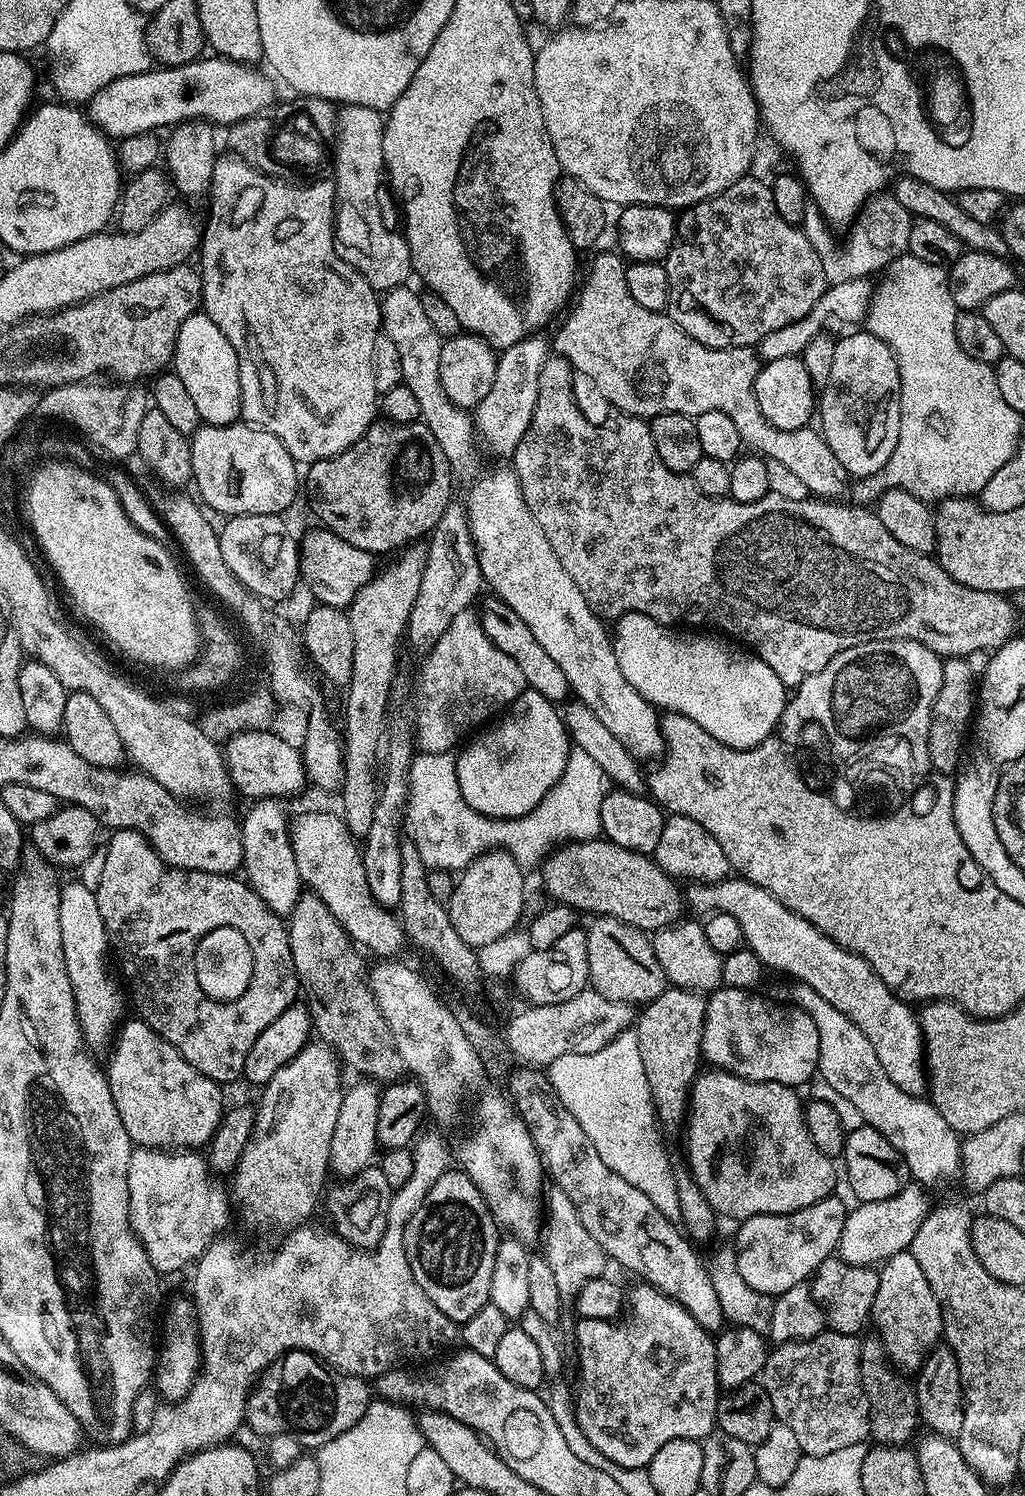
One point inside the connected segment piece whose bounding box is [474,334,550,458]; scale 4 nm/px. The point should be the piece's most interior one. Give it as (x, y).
(504, 418)

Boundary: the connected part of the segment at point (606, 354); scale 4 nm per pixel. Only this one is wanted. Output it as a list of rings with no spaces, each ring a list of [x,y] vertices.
[[[619,251],[600,252],[593,258],[588,277],[585,280],[583,277],[575,300],[576,309],[565,318],[564,325],[556,332],[555,355],[564,357],[579,375],[581,372],[586,379],[593,380],[597,390],[617,408],[617,413],[651,418],[669,412],[695,418],[707,412],[721,412],[730,418],[730,422],[734,422],[741,445],[748,447],[749,444],[753,453],[774,462],[782,462],[782,466],[791,470],[813,497],[836,502],[841,499],[843,492],[845,495],[849,491],[848,471],[842,462],[838,462],[838,458],[834,458],[834,450],[830,450],[823,435],[815,427],[778,430],[778,426],[770,426],[770,422],[766,422],[752,389],[762,367],[757,353],[751,347],[711,348],[690,338],[690,334],[686,334],[686,330],[677,326],[664,312],[638,306],[626,286],[626,260]]]

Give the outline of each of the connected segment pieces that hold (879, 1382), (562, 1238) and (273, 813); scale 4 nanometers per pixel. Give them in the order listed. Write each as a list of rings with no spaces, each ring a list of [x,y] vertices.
[[[868,1335],[860,1340],[860,1381],[868,1403],[871,1428],[869,1437],[875,1443],[902,1446],[913,1439],[912,1434],[915,1428],[918,1428],[919,1412],[916,1409],[916,1389],[913,1381],[905,1373],[897,1370],[892,1361],[888,1359],[884,1343],[880,1341],[879,1336]]]
[[[553,1187],[551,1191],[546,1196],[546,1215],[542,1220],[542,1255],[554,1270],[558,1292],[565,1301],[572,1302],[582,1286],[605,1275],[604,1267],[609,1267],[610,1261],[602,1246],[598,1246],[598,1242],[594,1242],[594,1237],[587,1232],[586,1226],[582,1226],[582,1218],[578,1218],[574,1202],[570,1202],[570,1198],[566,1198],[566,1194],[558,1187]]]
[[[260,798],[245,816],[242,816],[240,833],[244,850],[243,875],[246,882],[281,918],[291,917],[298,898],[302,895],[302,881],[298,874],[298,862],[294,858],[290,815],[280,798]]]

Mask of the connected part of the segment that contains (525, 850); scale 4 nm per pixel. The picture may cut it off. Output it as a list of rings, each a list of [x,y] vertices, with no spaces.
[[[573,747],[568,754],[566,770],[562,778],[538,802],[530,814],[513,820],[495,820],[486,822],[486,838],[470,838],[476,846],[490,846],[492,849],[504,849],[509,852],[521,866],[539,865],[548,853],[557,846],[578,840],[595,840],[601,835],[602,802],[610,790],[608,776],[586,754],[586,750]]]

